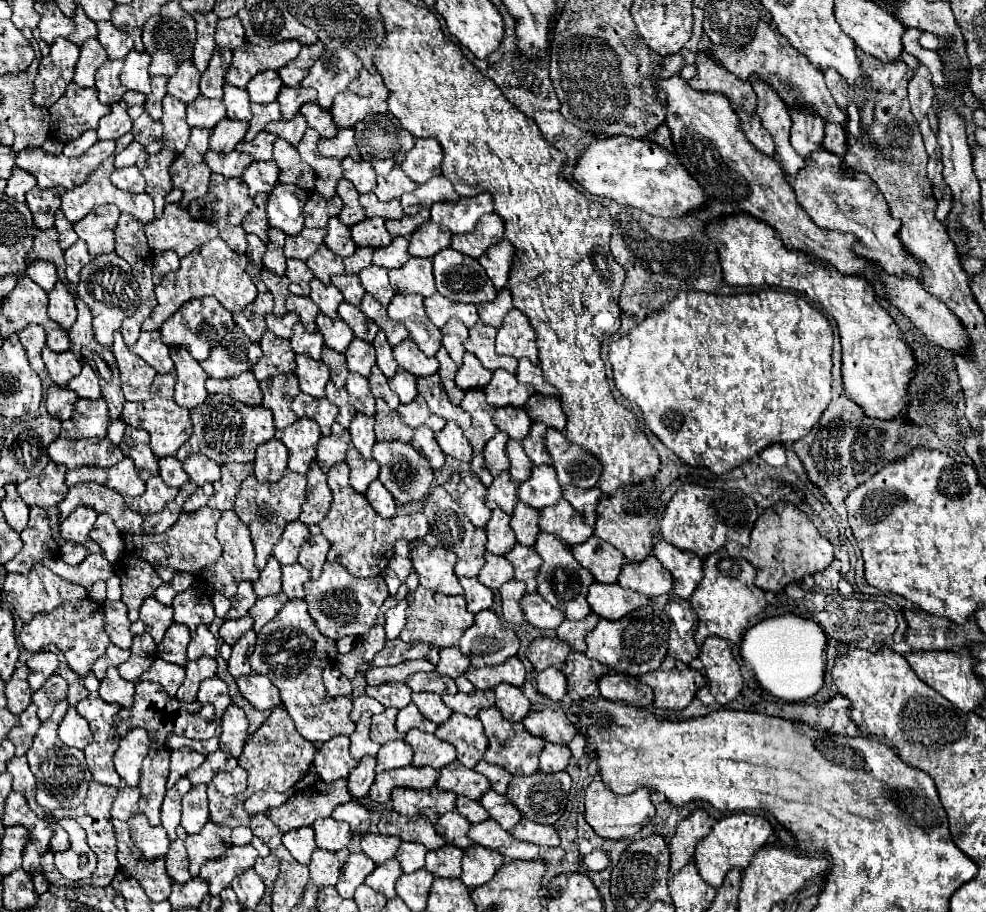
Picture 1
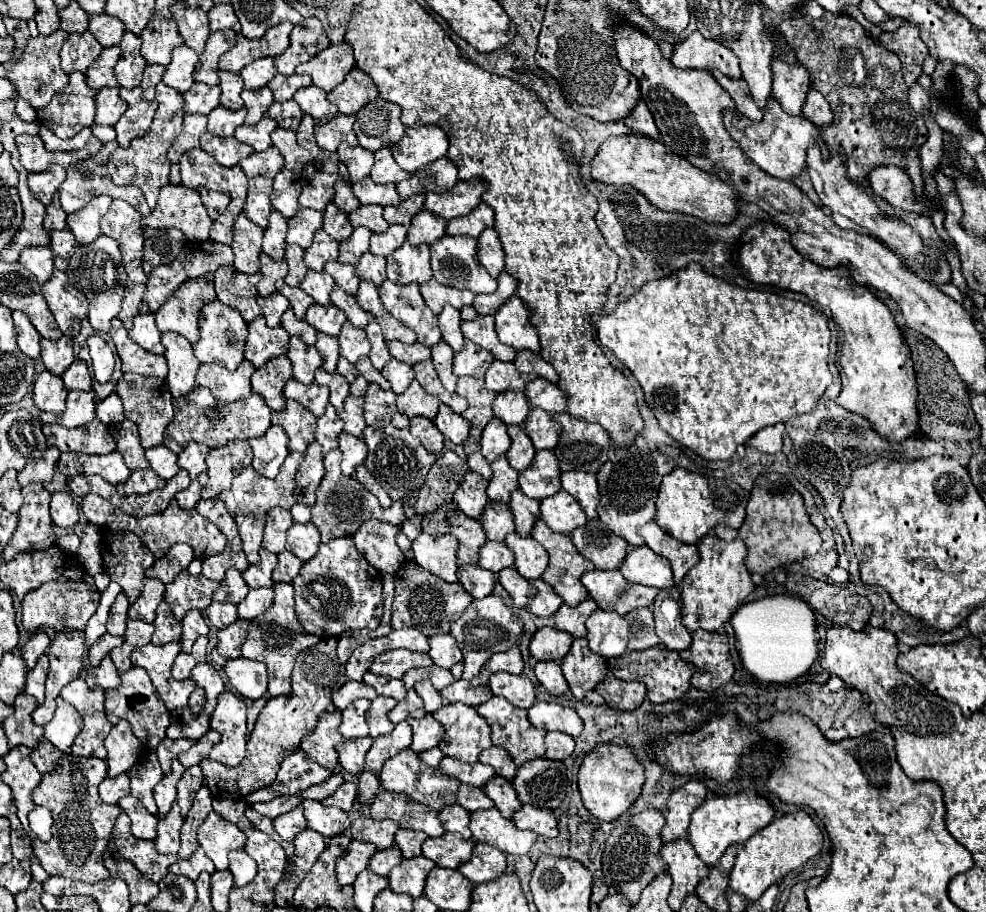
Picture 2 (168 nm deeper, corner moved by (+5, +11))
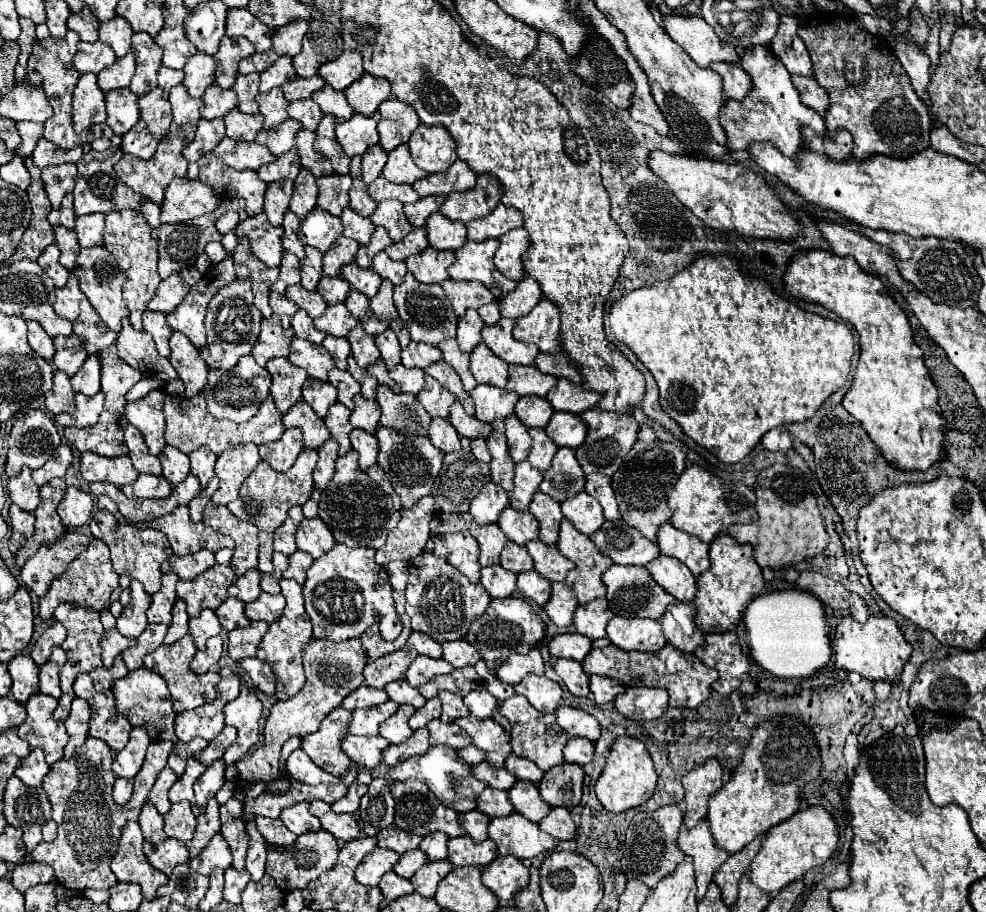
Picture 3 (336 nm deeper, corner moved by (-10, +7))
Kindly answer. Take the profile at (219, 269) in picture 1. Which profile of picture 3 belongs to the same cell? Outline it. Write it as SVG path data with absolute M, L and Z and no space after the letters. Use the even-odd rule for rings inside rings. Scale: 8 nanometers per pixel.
M190 267L180 273L170 275L168 279L160 281L156 295L148 301L148 309L164 311L164 313L174 311L182 303L182 299L186 297L188 289L200 279L202 279L202 275L196 271L196 267Z

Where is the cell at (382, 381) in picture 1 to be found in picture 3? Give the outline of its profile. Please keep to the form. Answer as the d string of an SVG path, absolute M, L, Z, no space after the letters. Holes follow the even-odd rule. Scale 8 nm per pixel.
M378 359L376 363L372 363L372 365L368 367L368 373L370 373L370 375L374 375L374 377L378 379L378 383L384 383L384 385L392 387L392 391L394 391L394 393L400 393L400 387L390 379L388 369L386 369L386 365L384 365L384 361L382 361L382 359Z

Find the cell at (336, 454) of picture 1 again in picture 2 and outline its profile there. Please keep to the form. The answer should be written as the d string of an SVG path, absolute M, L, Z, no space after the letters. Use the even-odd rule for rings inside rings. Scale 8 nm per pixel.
M327 405L325 415L317 419L317 429L315 429L315 439L323 445L325 453L339 447L337 437L341 431L343 431L343 423L339 421L333 405Z

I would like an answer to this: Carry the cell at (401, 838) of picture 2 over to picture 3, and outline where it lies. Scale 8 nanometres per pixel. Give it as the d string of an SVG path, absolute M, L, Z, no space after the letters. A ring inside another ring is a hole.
M436 831L436 833L430 833L422 839L420 843L420 849L428 855L428 861L438 861L438 859L446 859L448 857L448 849L446 849L446 843L448 843L448 835L442 833L442 831Z

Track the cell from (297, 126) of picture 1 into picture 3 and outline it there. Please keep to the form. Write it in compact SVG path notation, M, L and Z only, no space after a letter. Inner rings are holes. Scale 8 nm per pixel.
M310 99L290 103L288 115L290 115L292 119L300 121L300 123L302 123L306 129L310 129L310 131L316 131L320 119L324 117L322 111L320 111L320 107L318 107L314 101L310 101Z

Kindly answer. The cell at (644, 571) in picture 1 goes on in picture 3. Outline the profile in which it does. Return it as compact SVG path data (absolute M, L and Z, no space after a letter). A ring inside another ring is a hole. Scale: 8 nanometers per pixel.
M660 555L656 561L646 565L646 569L652 573L654 581L658 585L662 585L678 601L692 601L694 599L696 579L684 565L680 565L680 561Z

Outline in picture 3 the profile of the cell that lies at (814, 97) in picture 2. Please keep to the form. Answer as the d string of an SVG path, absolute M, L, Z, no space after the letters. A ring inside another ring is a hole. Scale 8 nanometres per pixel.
M792 75L792 83L800 93L800 99L806 107L814 109L818 115L822 115L828 109L828 95L826 91L816 83L814 77L800 77L800 75Z

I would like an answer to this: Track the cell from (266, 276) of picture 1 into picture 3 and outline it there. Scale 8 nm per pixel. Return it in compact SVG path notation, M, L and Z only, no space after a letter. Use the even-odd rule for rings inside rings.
M284 253L282 263L280 263L280 277L278 281L272 285L272 291L276 293L284 293L286 287L300 283L300 261L296 255L292 253Z

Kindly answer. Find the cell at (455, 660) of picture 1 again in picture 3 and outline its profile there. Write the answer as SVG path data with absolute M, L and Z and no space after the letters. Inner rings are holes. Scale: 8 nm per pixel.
M458 639L458 641L448 641L442 645L444 647L444 653L442 653L442 659L448 661L452 667L466 667L466 665L476 665L482 657L480 653L464 639Z

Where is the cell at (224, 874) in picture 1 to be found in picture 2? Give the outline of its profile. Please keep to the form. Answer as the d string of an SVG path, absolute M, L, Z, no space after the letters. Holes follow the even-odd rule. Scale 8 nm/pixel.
M209 813L205 823L199 829L199 845L207 857L215 863L215 869L227 869L229 851L245 847L245 833L217 813Z

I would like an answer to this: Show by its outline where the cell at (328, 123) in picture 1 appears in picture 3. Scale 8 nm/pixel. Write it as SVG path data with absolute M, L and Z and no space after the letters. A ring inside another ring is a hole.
M326 85L324 89L312 93L312 101L320 105L322 113L332 113L338 123L340 123L340 121L348 121L348 119L354 115L352 107L350 107L348 101L346 101L344 91L336 91L336 89L332 89L330 85Z

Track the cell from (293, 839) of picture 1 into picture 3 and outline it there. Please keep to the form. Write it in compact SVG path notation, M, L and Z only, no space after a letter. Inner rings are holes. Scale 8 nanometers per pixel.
M298 803L298 805L292 805L280 813L280 819L284 821L284 825L296 835L320 829L320 821L314 815L310 815L308 805L310 803Z

